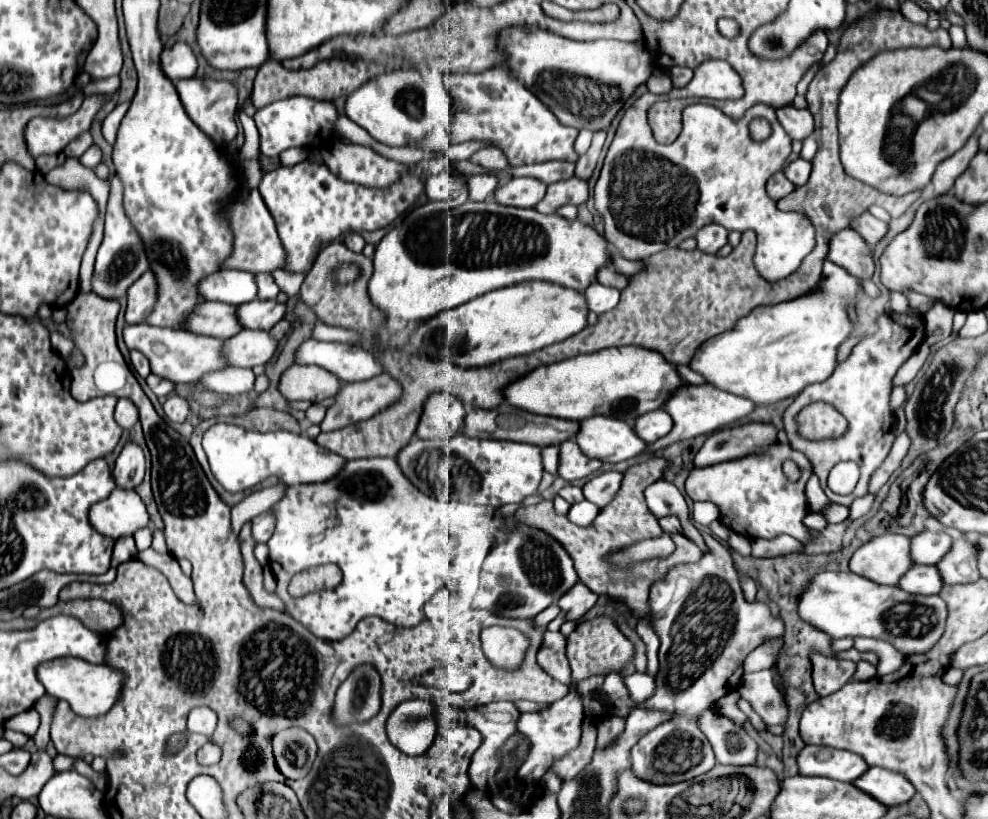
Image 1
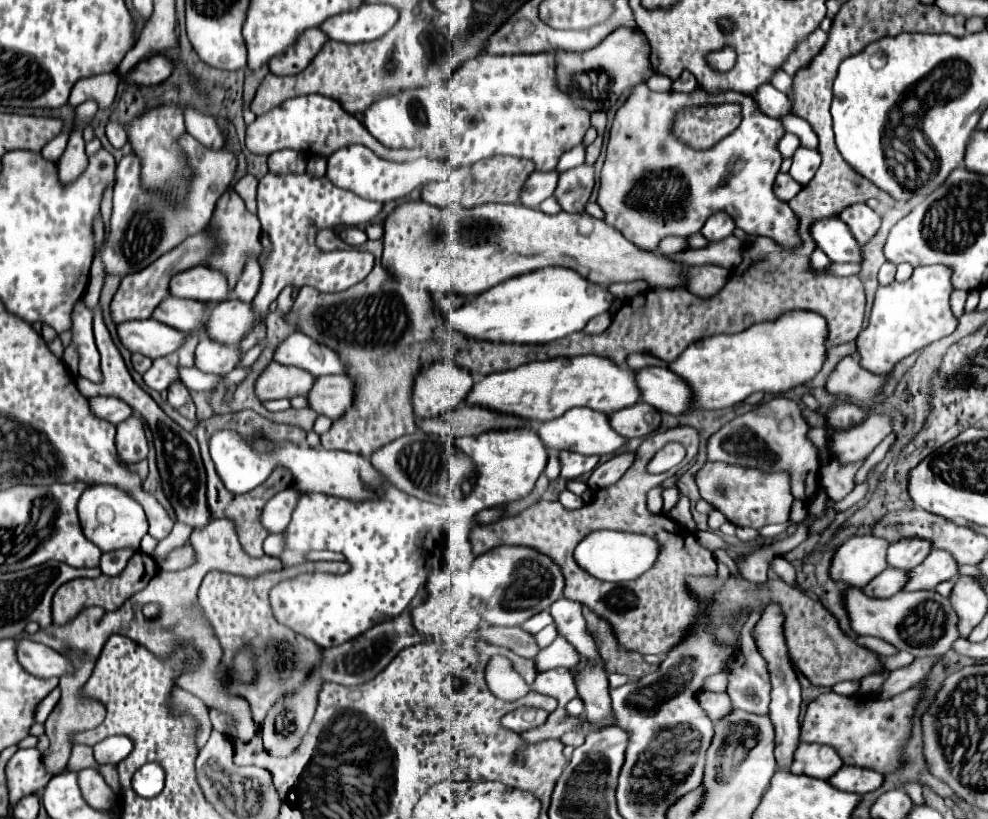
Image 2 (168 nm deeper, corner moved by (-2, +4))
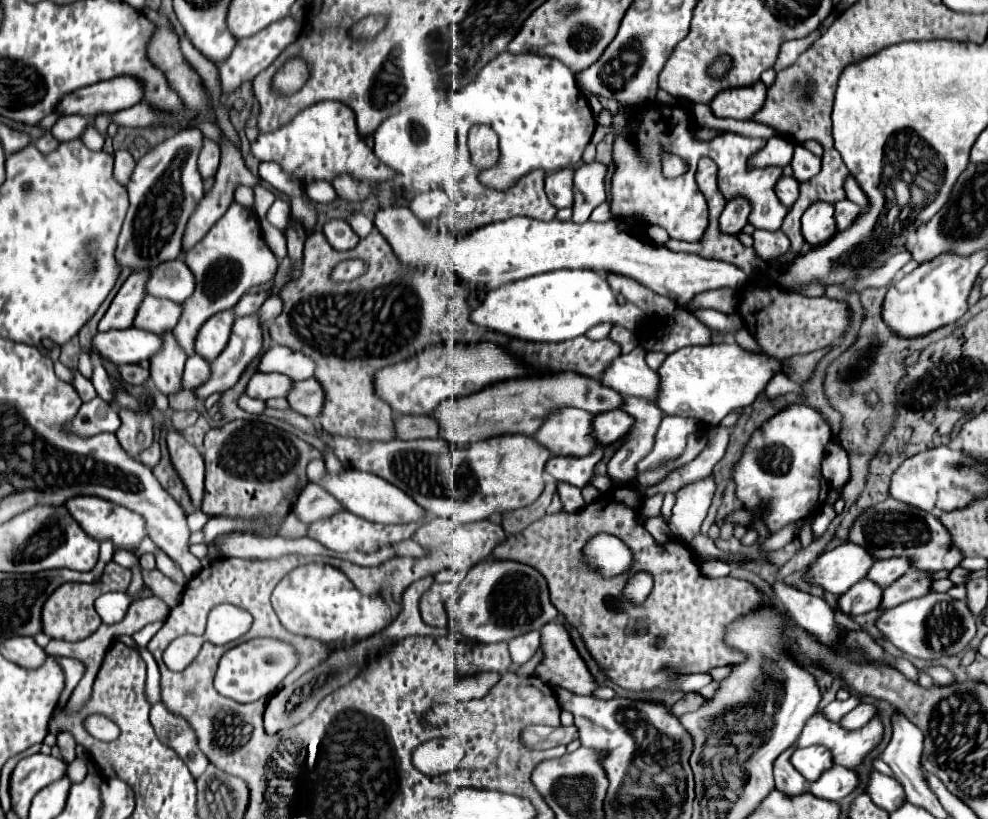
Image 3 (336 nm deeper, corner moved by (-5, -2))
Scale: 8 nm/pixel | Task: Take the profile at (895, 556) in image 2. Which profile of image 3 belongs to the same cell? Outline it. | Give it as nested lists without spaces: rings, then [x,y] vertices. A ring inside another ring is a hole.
[[[903,557],[899,559],[883,559],[883,561],[875,561],[867,573],[865,579],[881,585],[881,589],[889,587],[893,581],[897,581],[897,577],[901,577],[903,573],[907,573],[911,569],[909,561],[905,561]]]

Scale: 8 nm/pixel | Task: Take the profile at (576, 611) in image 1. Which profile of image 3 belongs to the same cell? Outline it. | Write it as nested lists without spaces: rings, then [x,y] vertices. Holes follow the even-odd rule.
[[[549,623],[541,629],[543,661],[535,667],[535,675],[549,683],[565,687],[577,695],[591,695],[597,689],[593,675],[579,657],[563,625]]]

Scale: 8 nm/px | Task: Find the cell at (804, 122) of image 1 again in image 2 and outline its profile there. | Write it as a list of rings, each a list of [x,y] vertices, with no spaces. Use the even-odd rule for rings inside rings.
[[[772,85],[760,87],[752,97],[756,99],[758,107],[762,107],[762,111],[766,111],[766,115],[770,115],[770,117],[780,119],[780,117],[792,115],[792,103],[790,103],[790,99],[782,91],[774,89]]]

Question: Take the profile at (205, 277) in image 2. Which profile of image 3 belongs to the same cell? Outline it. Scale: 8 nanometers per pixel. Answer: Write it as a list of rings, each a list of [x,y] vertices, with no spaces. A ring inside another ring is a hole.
[[[183,259],[165,261],[163,265],[153,267],[145,283],[145,291],[149,295],[171,299],[175,303],[183,303],[187,297],[191,297],[193,289],[195,277]]]

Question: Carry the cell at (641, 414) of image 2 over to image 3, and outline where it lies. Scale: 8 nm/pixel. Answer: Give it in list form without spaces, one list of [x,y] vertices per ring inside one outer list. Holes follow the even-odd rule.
[[[619,409],[597,413],[593,417],[593,439],[601,447],[611,445],[629,431],[631,423],[633,419],[627,413],[621,413]]]

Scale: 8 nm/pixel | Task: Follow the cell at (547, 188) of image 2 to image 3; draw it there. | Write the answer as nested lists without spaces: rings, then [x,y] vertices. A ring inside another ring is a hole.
[[[559,169],[545,177],[545,193],[557,207],[573,207],[573,169]]]

